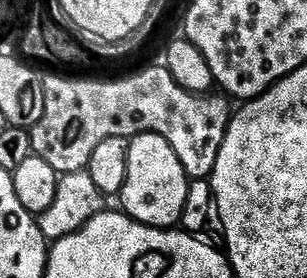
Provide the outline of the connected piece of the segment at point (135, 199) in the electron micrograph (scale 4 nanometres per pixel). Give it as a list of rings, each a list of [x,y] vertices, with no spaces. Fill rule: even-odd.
[[[137,134],[129,139],[129,143],[128,174],[124,176],[124,188],[120,195],[121,209],[129,218],[135,218],[145,226],[177,227],[182,220],[192,181],[184,164],[180,164],[180,156],[172,152],[172,144],[168,144],[164,136]]]

